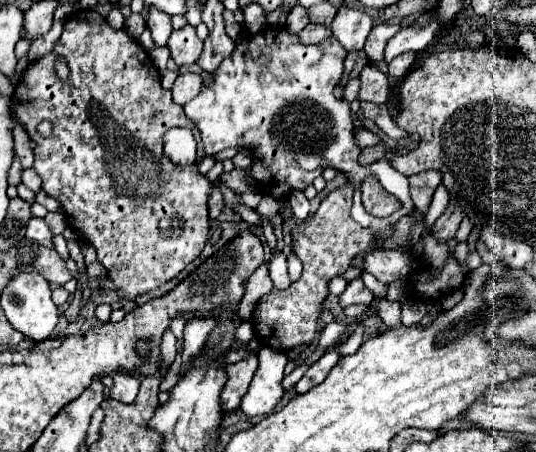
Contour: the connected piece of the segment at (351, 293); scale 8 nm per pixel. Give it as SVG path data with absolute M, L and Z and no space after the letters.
M362 278L350 280L348 286L346 286L346 290L340 294L340 306L342 306L342 308L346 308L346 306L350 306L350 304L366 304L366 306L368 306L372 300L374 300L374 296L372 296L372 292L364 286Z

